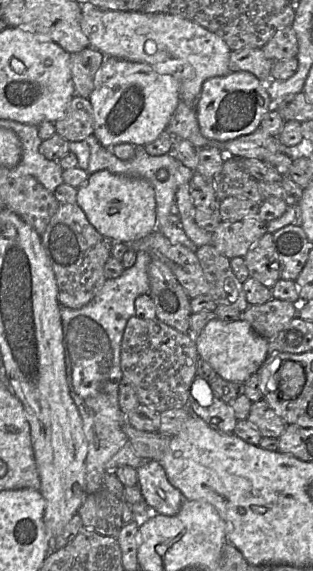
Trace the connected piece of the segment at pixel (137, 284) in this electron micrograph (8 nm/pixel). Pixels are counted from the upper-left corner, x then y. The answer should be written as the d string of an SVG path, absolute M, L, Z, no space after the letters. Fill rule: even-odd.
M136 252L135 264L125 269L118 278L106 279L100 291L88 304L80 309L60 307L67 378L75 392L73 400L82 417L83 431L88 442L86 472L103 471L105 463L128 442L124 432L125 417L118 405L118 389L123 377L120 366L121 342L127 321L135 316L135 299L149 294L148 266L151 260L148 253Z

